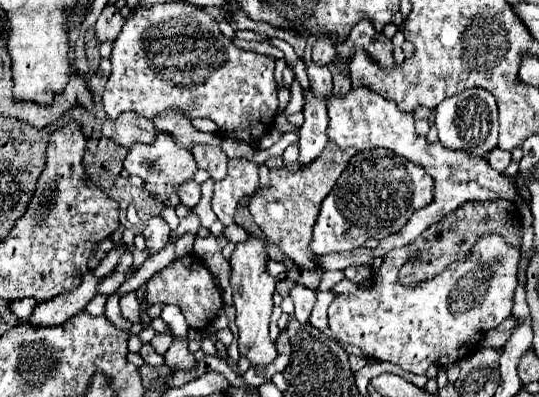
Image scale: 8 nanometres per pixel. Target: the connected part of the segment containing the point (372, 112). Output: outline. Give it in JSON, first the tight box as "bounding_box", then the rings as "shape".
{"bounding_box":[317,87,519,271],"shape":[[[355,87],[347,95],[335,95],[331,91],[327,95],[327,109],[329,109],[329,127],[327,127],[329,141],[337,143],[341,149],[349,149],[349,147],[353,147],[357,151],[377,149],[377,147],[391,149],[391,151],[407,157],[411,163],[423,167],[427,171],[427,175],[433,177],[433,181],[435,181],[435,193],[433,193],[433,203],[427,209],[413,213],[411,219],[407,221],[407,225],[399,233],[393,233],[393,235],[381,239],[377,249],[371,251],[365,247],[357,247],[353,251],[319,257],[317,261],[321,265],[321,271],[335,271],[335,269],[343,271],[349,265],[371,265],[377,257],[385,257],[389,251],[415,241],[431,223],[443,219],[447,213],[455,211],[457,207],[465,205],[467,201],[495,201],[495,199],[515,201],[519,197],[515,183],[511,179],[507,179],[503,173],[495,171],[485,157],[477,157],[477,155],[465,153],[465,151],[447,149],[441,145],[441,141],[429,143],[423,135],[417,135],[413,113],[401,111],[395,101],[385,99],[383,95],[373,93],[367,87]]]}

